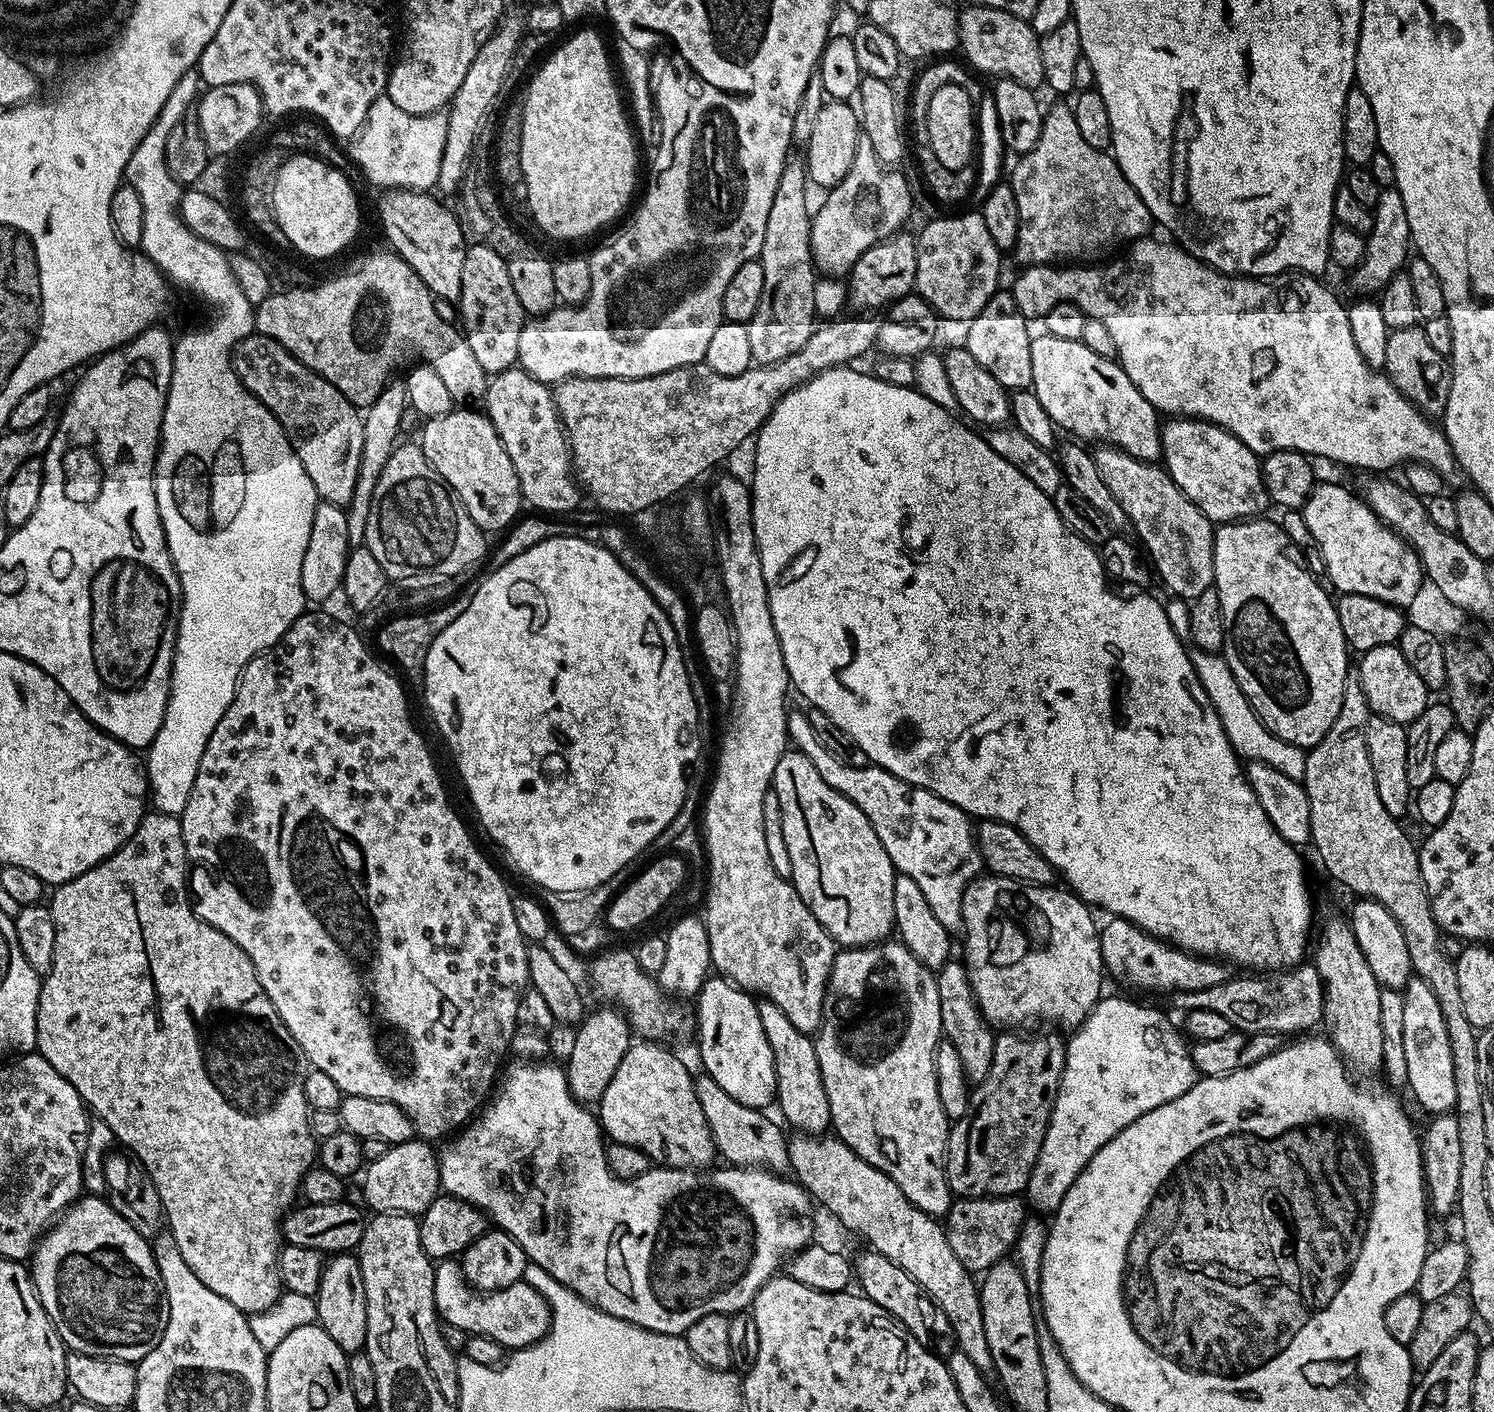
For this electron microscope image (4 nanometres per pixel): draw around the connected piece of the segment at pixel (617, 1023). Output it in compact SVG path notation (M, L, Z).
M612 1006L600 1007L604 1008L597 1012L589 1011L579 1023L574 1038L574 1051L566 1061L572 1096L585 1106L599 1105L602 1094L606 1094L606 1086L610 1086L610 1078L614 1078L614 1070L618 1070L622 1058L626 1058L626 1050L634 1043L634 1033L623 1012Z

